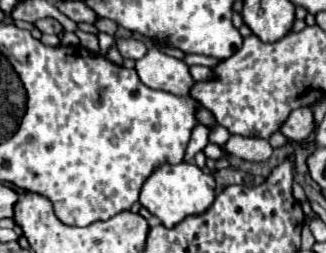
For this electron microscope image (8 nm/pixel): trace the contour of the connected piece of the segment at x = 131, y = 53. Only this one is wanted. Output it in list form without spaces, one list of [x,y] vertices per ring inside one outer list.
[[[116,38],[116,48],[124,58],[132,58],[138,60],[142,58],[142,54],[146,54],[146,44],[142,44],[140,40],[124,40],[124,38]]]

